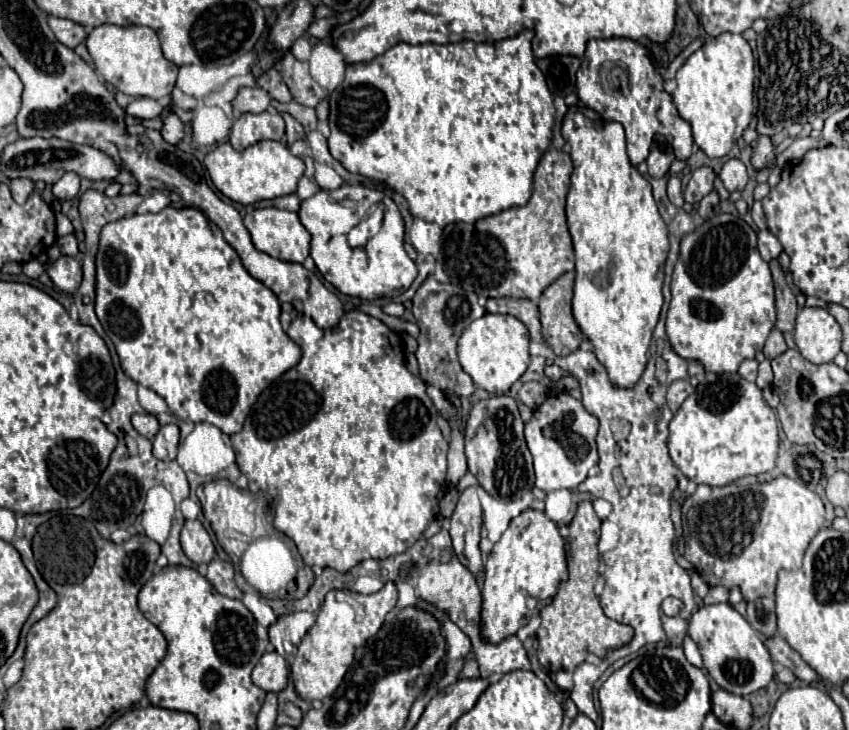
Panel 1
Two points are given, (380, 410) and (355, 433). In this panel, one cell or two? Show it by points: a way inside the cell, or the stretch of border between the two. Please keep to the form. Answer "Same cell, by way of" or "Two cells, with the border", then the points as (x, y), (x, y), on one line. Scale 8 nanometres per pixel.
Same cell, by way of (368, 420)

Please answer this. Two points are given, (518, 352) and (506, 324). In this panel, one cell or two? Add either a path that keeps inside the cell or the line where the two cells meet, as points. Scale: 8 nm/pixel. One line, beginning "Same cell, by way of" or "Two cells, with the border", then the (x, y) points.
Same cell, by way of (515, 338)

